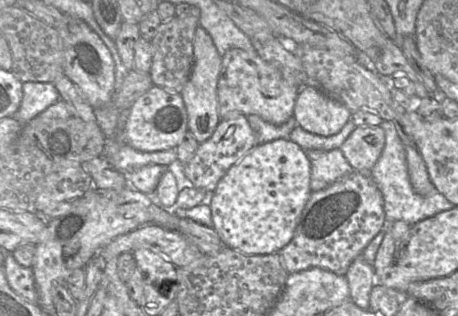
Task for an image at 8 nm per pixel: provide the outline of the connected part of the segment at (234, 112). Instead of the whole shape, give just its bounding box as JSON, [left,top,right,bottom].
[217,48,300,125]

